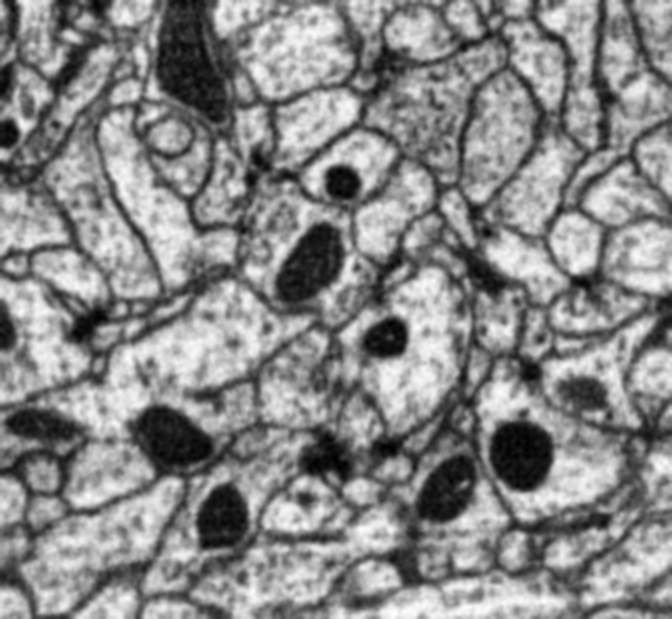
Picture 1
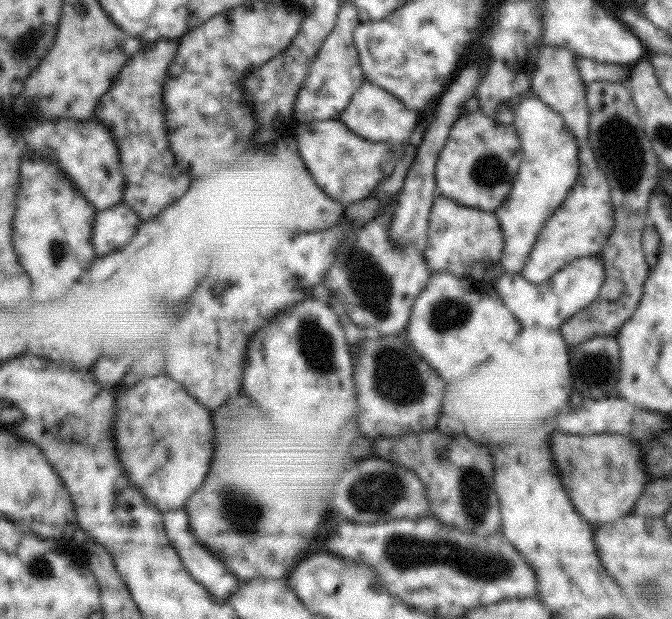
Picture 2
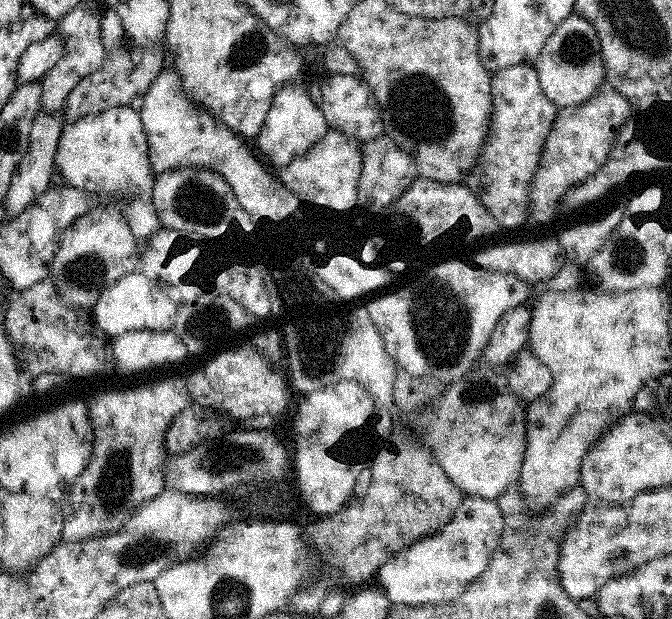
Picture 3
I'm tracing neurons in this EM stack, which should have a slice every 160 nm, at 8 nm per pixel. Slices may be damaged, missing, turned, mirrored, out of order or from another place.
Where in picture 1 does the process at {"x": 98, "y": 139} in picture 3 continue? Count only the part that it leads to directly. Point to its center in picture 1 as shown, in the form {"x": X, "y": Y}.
{"x": 184, "y": 253}

